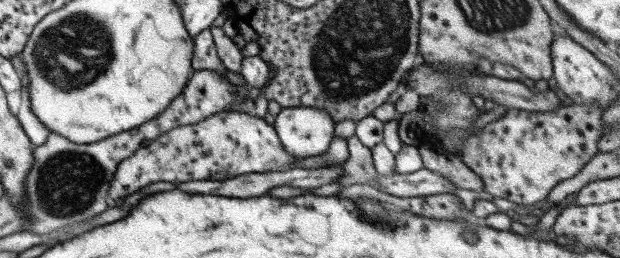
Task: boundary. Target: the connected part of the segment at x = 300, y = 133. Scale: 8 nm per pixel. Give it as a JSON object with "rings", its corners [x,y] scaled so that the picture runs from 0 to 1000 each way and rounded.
{"rings":[[[476,415],[453,422],[437,484],[440,512],[447,516],[456,589],[477,616],[511,605],[527,585],[537,527],[537,473],[534,450],[508,415]]]}

